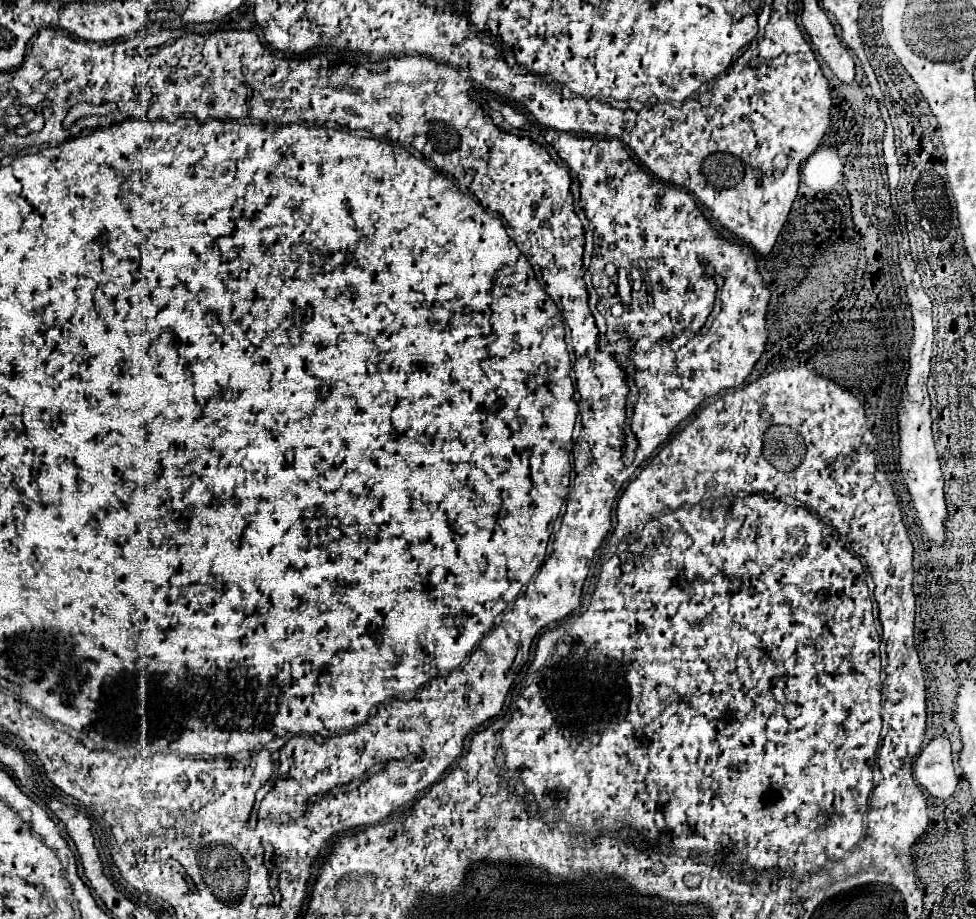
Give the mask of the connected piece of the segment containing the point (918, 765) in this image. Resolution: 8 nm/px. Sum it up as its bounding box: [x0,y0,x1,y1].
[915,736,959,798]

